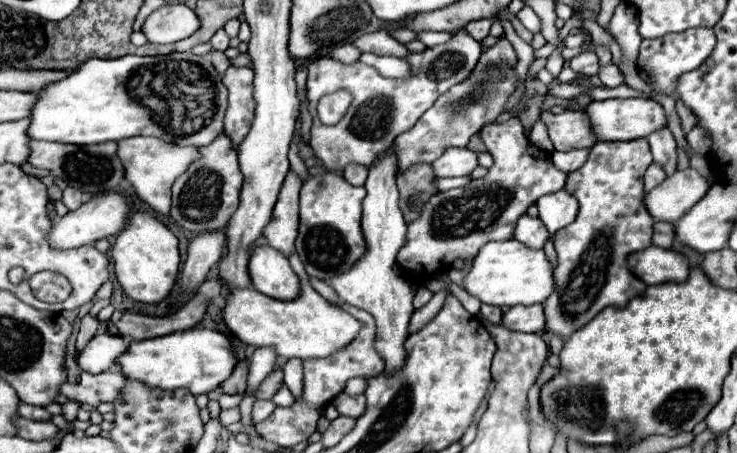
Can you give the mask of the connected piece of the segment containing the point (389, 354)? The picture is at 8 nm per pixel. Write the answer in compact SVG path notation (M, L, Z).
M386 156L378 158L376 164L368 168L366 178L366 198L362 202L362 232L368 244L366 256L348 272L334 276L328 284L338 292L340 300L370 312L376 320L376 352L380 352L386 368L384 374L396 372L406 364L406 348L404 342L408 338L408 324L414 314L412 298L416 294L416 286L406 278L394 274L392 266L396 262L396 254L406 240L406 222L402 218L402 210L398 206L398 188L394 174L394 160L386 160Z

